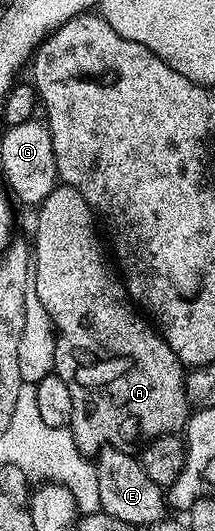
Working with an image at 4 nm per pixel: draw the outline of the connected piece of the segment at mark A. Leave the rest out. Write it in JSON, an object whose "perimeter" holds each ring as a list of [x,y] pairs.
{"perimeter":[[[58,185],[53,188],[49,196],[42,201],[36,208],[37,211],[37,232],[31,238],[31,278],[34,281],[35,291],[39,295],[39,300],[43,303],[43,308],[53,319],[53,325],[56,328],[57,348],[55,349],[54,368],[55,374],[65,382],[67,390],[71,392],[71,421],[68,429],[73,432],[75,445],[82,455],[86,457],[96,456],[101,448],[111,445],[113,447],[124,448],[125,443],[137,443],[144,445],[151,439],[158,439],[164,435],[171,435],[180,432],[188,423],[191,414],[191,404],[189,398],[185,395],[185,376],[186,368],[175,357],[175,353],[167,345],[167,341],[157,330],[156,326],[138,308],[132,299],[129,298],[129,292],[125,290],[125,284],[119,278],[118,272],[111,266],[107,258],[107,251],[101,248],[101,239],[97,236],[97,231],[93,228],[95,224],[95,212],[89,206],[89,202],[74,187],[68,185]]]}

